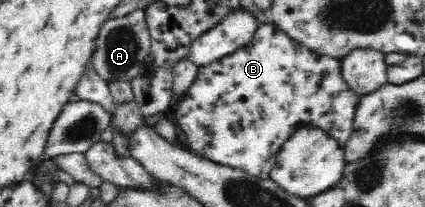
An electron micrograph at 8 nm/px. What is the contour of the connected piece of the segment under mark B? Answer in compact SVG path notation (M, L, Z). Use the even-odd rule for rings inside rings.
M270 22L260 23L256 31L254 31L252 39L250 39L242 49L238 49L238 51L219 59L213 64L200 66L197 80L192 83L190 91L174 106L177 125L182 129L184 135L186 135L188 149L190 151L193 151L204 159L219 163L220 165L227 165L246 171L250 176L268 179L270 170L276 165L277 155L281 145L284 145L286 140L288 140L298 128L306 126L320 128L343 146L344 143L348 141L348 137L350 137L352 121L354 121L354 113L358 101L360 101L360 96L354 90L350 89L350 86L344 81L340 60L308 49Z

